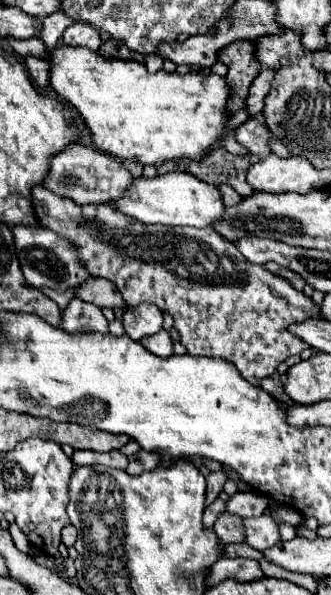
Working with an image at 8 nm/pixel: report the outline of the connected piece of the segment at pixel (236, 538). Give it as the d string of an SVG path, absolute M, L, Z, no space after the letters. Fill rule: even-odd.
M224 513L220 519L216 519L214 523L214 531L216 535L224 541L224 543L244 543L244 525L240 517L234 517L232 513Z

